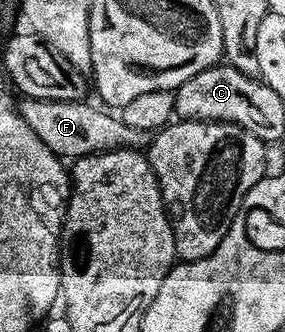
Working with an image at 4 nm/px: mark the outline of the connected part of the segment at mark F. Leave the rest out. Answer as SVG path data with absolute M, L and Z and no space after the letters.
M22 97L19 102L16 108L24 123L28 123L28 127L40 135L40 143L44 143L44 147L63 159L87 157L89 153L106 153L110 149L141 150L150 144L151 134L145 128L129 126L122 121L121 116L114 114L113 117L110 114L113 112L97 104L94 106L86 101L49 101L31 97Z

